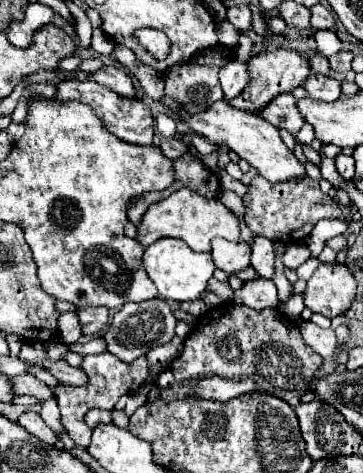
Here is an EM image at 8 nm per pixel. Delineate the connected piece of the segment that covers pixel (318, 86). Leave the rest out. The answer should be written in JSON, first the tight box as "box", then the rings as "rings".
{"box":[302,73,340,101],"rings":[[[312,73],[302,83],[302,87],[306,91],[306,97],[316,99],[316,101],[336,101],[340,97],[340,81],[318,75],[318,73]]]}

